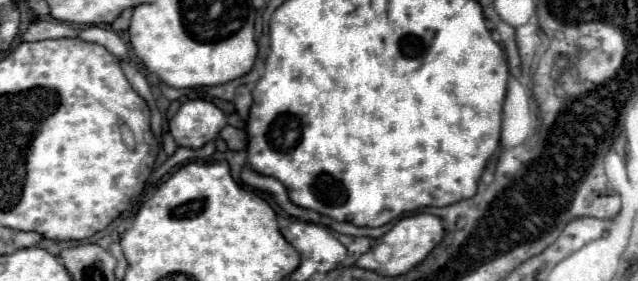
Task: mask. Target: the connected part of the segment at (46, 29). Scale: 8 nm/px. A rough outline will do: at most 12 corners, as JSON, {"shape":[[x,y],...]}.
{"shape":[[35,21],[23,41],[75,37],[77,29],[59,21]]}

